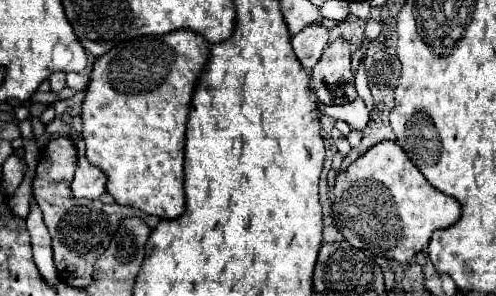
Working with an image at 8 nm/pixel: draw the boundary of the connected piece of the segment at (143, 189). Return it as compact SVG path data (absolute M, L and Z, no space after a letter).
M175 30L163 36L141 36L111 48L93 64L85 100L81 106L83 140L87 144L87 160L103 168L107 176L107 192L115 202L135 206L145 214L159 218L177 218L185 210L183 192L183 156L185 156L185 122L193 86L207 62L209 42L193 30Z

